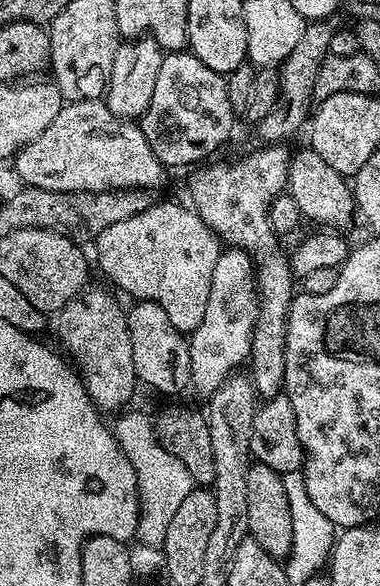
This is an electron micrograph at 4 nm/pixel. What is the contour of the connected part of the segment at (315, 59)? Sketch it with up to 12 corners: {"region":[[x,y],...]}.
{"region":[[336,21],[308,22],[278,65],[279,92],[260,141],[304,127]]}

